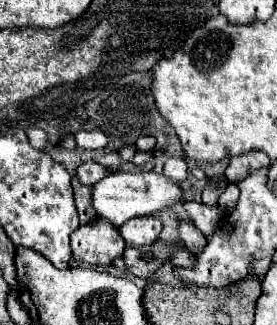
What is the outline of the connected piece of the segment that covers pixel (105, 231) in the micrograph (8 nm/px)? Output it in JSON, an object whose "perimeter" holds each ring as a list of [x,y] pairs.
{"perimeter":[[[97,220],[95,224],[79,226],[71,234],[71,250],[75,260],[105,266],[111,264],[113,258],[121,258],[125,242],[115,226],[109,226],[105,220]]]}

